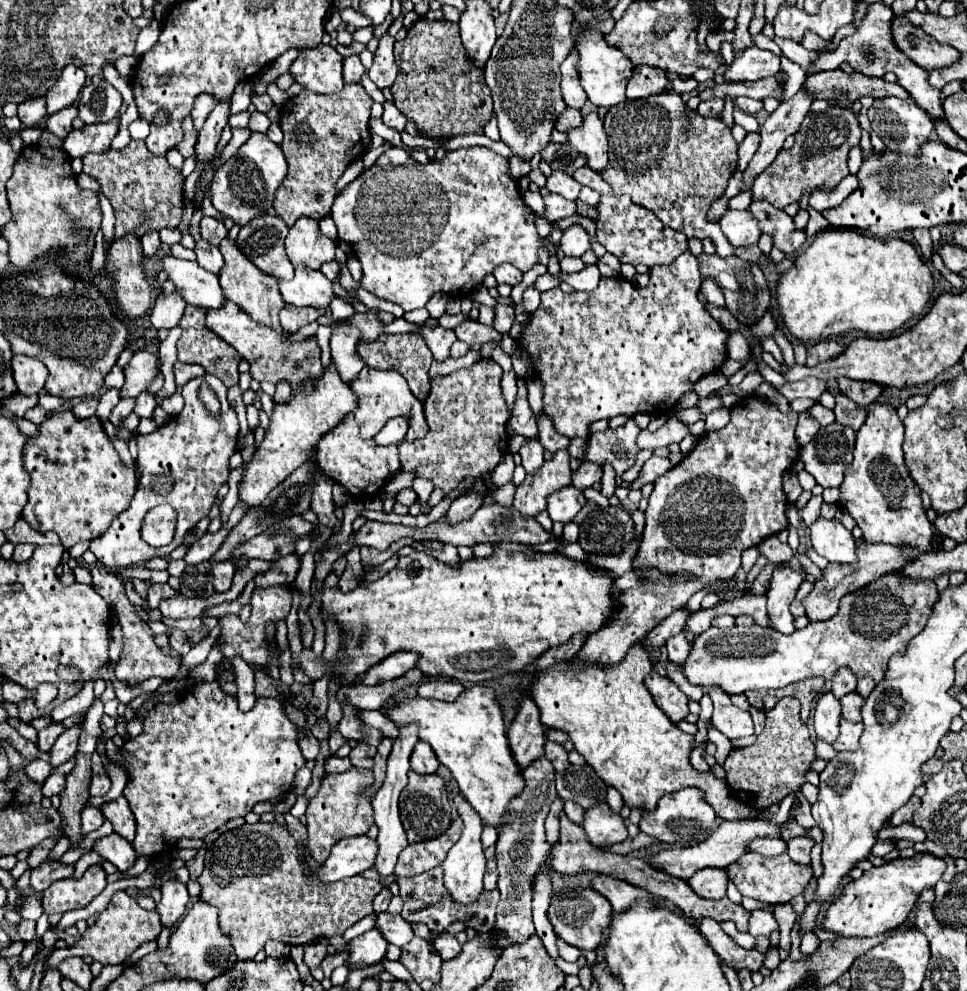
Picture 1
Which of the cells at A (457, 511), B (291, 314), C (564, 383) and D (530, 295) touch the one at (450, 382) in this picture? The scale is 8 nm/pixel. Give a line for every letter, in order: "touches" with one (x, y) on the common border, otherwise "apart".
A: touches (478, 491)
B: apart
C: apart
D: apart

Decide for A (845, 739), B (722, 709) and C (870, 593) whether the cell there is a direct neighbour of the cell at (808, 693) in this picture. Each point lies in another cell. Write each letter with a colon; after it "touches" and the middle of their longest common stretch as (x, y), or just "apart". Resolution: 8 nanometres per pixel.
A: apart
B: apart
C: touches (810, 677)

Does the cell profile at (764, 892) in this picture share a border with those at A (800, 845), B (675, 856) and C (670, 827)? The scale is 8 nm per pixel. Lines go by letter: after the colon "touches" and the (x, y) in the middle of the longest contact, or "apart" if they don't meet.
A: touches (794, 860)
B: touches (737, 859)
C: apart

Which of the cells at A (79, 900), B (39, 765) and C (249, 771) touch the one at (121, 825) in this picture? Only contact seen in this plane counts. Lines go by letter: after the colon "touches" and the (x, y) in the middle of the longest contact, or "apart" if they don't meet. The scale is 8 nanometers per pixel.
A: apart
B: apart
C: touches (133, 816)

